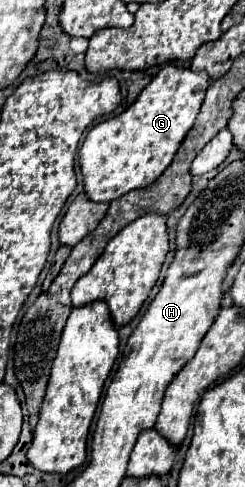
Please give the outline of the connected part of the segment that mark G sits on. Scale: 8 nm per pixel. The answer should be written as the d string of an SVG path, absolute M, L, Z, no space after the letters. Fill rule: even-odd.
M167 64L125 112L95 124L79 152L87 196L95 202L111 202L129 190L149 186L161 176L193 126L207 86L207 72L193 72L189 68Z

